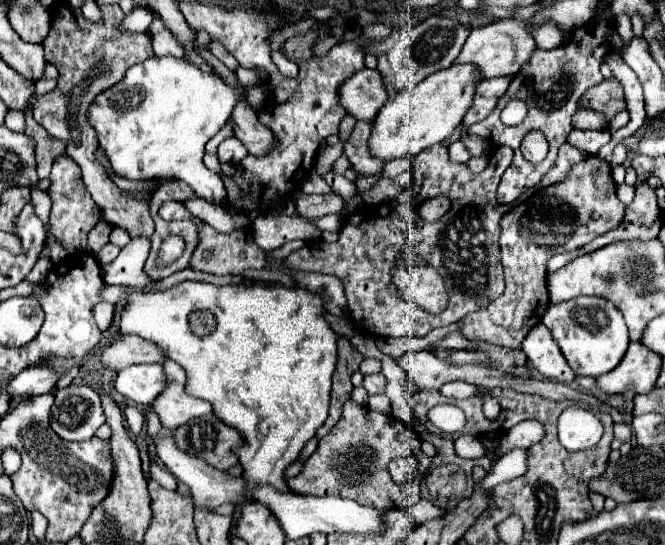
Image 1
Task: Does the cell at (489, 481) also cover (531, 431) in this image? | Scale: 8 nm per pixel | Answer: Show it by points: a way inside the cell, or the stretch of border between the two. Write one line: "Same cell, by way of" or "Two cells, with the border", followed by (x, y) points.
Two cells, with the border (499, 458), (507, 454), (507, 452), (514, 450), (515, 448), (526, 449)

